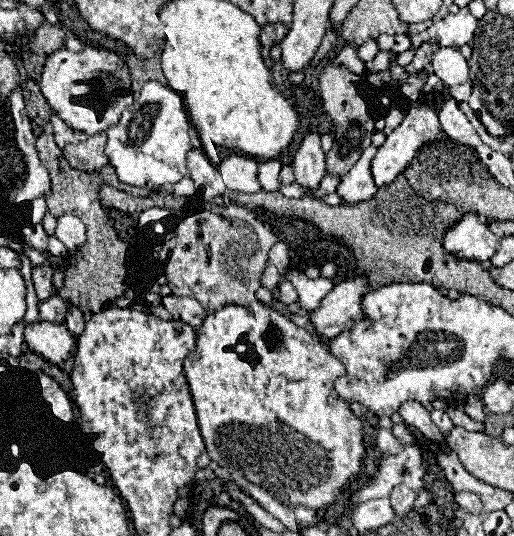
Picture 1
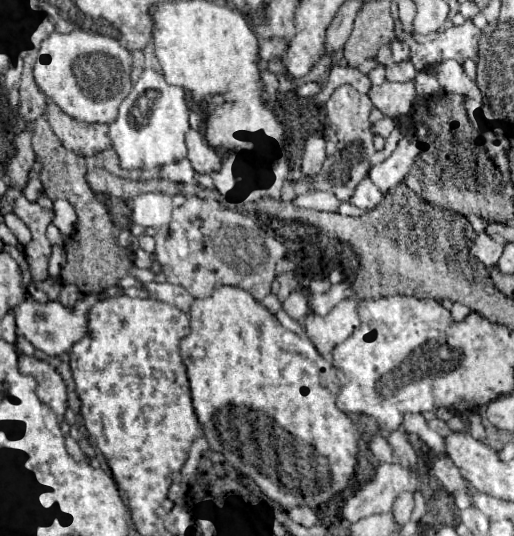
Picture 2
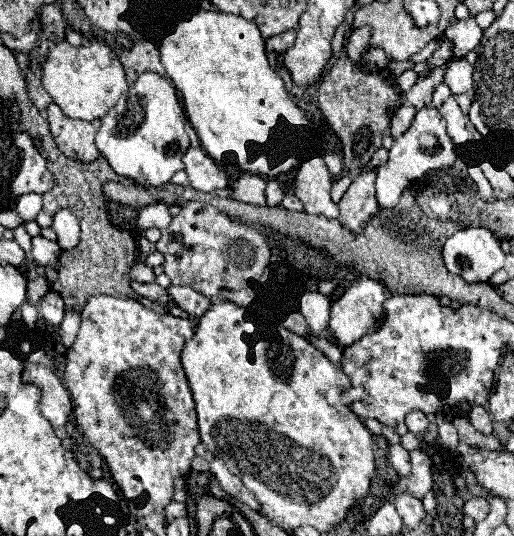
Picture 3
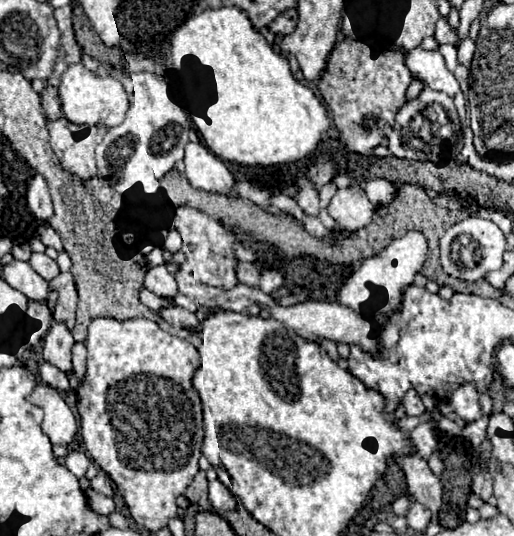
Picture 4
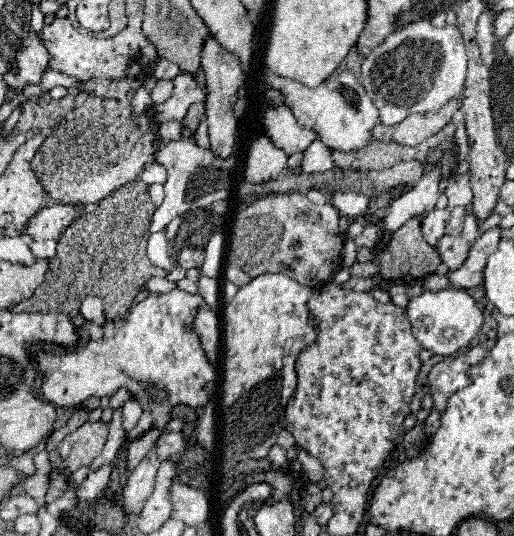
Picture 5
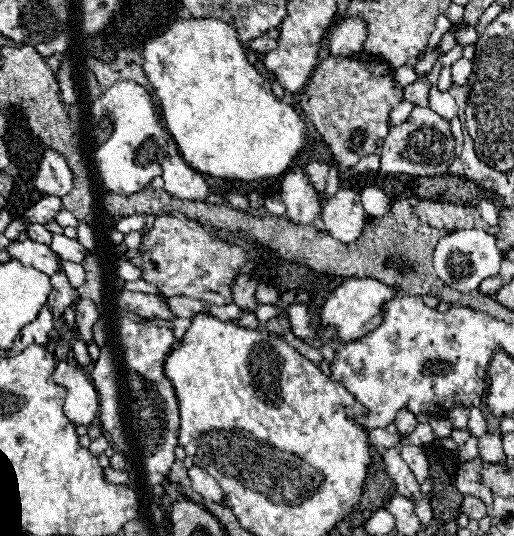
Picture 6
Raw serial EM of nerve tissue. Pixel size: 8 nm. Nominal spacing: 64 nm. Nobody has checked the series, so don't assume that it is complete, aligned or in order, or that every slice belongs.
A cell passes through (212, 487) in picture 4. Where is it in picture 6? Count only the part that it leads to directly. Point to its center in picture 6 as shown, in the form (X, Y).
(205, 486)

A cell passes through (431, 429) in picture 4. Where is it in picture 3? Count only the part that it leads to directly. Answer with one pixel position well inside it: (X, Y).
(423, 477)

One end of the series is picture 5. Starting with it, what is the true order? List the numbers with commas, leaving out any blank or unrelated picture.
5, 2, 1, 3, 6, 4

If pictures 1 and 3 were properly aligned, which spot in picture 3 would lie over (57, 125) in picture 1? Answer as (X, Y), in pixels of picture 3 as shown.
(53, 113)

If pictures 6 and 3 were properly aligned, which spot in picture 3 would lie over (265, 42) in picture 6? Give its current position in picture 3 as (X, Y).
(285, 39)

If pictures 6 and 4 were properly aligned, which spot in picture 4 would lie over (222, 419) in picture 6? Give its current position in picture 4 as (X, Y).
(235, 403)

